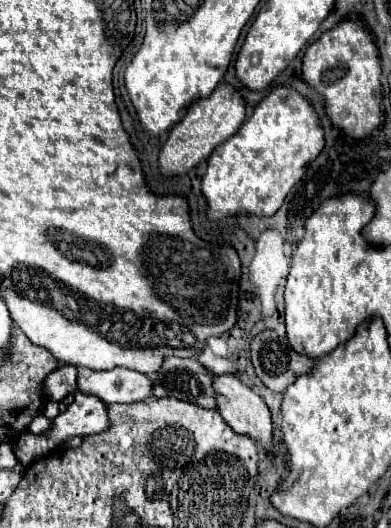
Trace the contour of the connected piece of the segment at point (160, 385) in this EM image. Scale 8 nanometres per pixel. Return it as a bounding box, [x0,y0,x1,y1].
[152,358,216,408]

